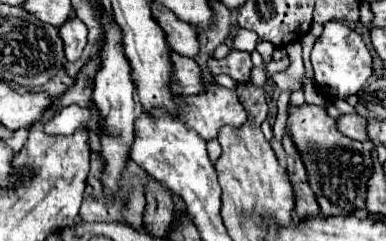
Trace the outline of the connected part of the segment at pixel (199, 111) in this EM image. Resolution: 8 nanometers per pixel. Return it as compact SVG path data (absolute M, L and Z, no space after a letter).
M209 84L205 94L193 98L183 96L181 100L189 104L187 110L181 110L181 122L195 130L203 140L217 138L223 126L241 128L247 120L247 112L239 102L237 92L219 84Z

